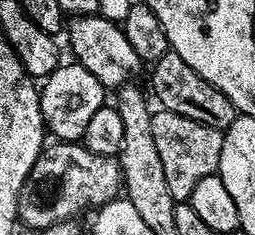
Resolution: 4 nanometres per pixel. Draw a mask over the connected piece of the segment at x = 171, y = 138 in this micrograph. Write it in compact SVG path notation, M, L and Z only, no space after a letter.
M163 109L153 110L150 130L154 132L154 146L158 149L158 158L162 160L162 170L166 172L170 197L174 201L191 200L194 185L198 185L204 177L219 172L224 132L190 121L190 117L182 117L182 113L170 113Z

